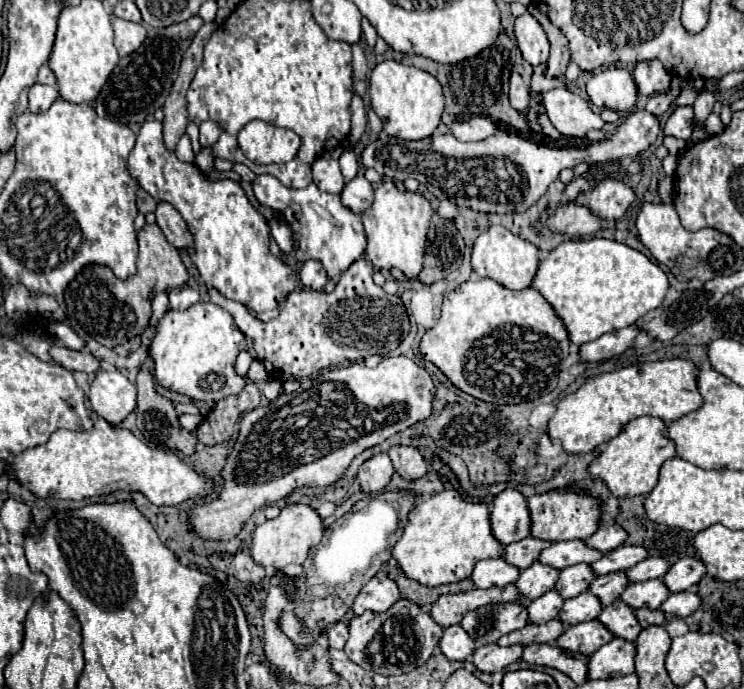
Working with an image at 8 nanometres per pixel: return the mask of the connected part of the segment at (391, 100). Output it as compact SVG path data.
M388 59L372 69L368 83L372 109L382 119L384 133L398 139L426 139L436 131L444 111L444 95L436 77L422 69Z

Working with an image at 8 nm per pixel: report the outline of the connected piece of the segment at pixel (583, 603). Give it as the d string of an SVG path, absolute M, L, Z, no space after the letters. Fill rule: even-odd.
M584 591L572 599L566 599L558 619L564 625L576 625L582 621L592 621L600 615L602 611L602 603L600 599L596 599L596 595L592 595L590 591Z

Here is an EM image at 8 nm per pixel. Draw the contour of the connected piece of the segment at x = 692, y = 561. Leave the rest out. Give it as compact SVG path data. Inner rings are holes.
M684 557L670 567L670 571L662 577L670 591L686 591L692 589L706 575L706 565L696 557Z

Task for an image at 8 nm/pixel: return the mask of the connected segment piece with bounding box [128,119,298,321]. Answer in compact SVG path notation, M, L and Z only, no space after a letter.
M150 119L142 125L136 145L130 151L128 167L134 179L138 179L140 187L154 197L154 201L164 201L170 203L178 213L184 217L190 233L194 235L194 253L192 261L198 267L204 283L208 289L220 291L226 299L238 301L250 309L250 313L260 319L260 321L270 321L274 319L282 307L284 299L296 289L296 271L290 267L284 259L274 257L268 251L270 243L270 227L268 221L264 219L262 213L258 213L252 203L248 201L244 189L240 187L238 181L232 179L220 179L220 181L210 181L194 163L184 163L176 157L174 151L168 151L162 141L162 123L156 119Z

